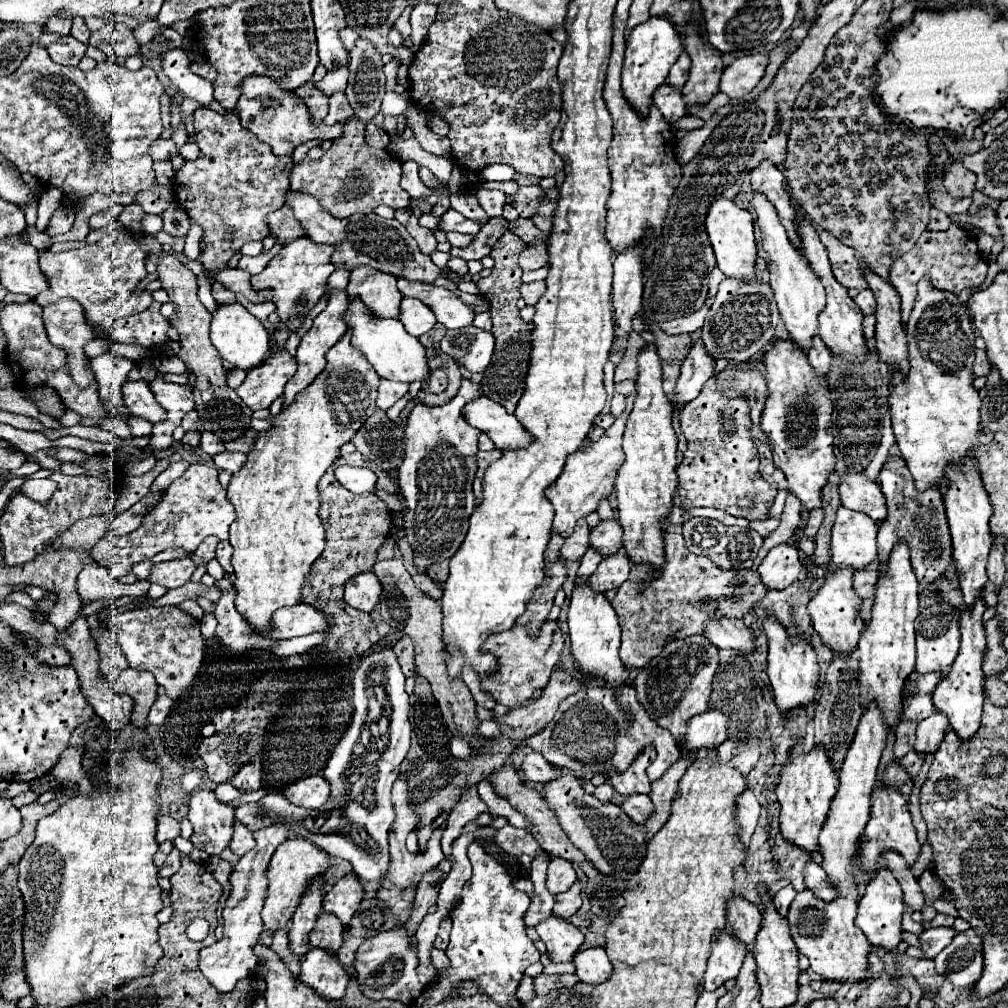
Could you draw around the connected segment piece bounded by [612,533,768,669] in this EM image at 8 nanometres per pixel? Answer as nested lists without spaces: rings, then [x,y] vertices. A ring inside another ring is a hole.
[[[666,533],[666,563],[656,579],[650,579],[648,565],[632,565],[630,579],[616,591],[612,607],[622,627],[620,659],[626,667],[644,667],[652,657],[660,655],[664,645],[674,639],[684,639],[704,631],[708,617],[736,617],[742,619],[748,609],[760,601],[768,589],[764,589],[756,571],[720,571],[708,557],[692,555],[682,535]],[[646,581],[646,589],[640,591],[640,583]]]

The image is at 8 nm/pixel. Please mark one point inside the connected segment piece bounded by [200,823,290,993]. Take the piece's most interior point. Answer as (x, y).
(231, 958)

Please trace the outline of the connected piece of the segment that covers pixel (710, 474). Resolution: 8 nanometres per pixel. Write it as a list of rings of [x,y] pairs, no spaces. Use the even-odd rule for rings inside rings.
[[[708,379],[700,395],[690,401],[680,413],[682,433],[686,437],[688,449],[684,451],[684,461],[678,465],[678,497],[684,509],[692,507],[716,507],[734,517],[744,517],[748,521],[768,519],[770,507],[776,497],[776,485],[768,483],[760,475],[758,449],[750,435],[750,405],[746,397],[726,397],[718,391],[716,379]],[[750,497],[756,507],[744,511],[736,505],[738,499]]]

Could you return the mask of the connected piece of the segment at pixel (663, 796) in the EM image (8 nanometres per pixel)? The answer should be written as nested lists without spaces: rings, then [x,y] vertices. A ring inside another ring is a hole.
[[[688,755],[680,757],[666,773],[664,777],[660,777],[658,781],[652,781],[652,793],[650,799],[656,807],[654,815],[644,823],[644,829],[648,831],[648,837],[654,837],[656,831],[660,831],[660,827],[668,821],[670,813],[672,813],[672,801],[678,793],[678,783],[682,779],[682,775],[686,773],[686,769],[692,765],[692,759]]]

